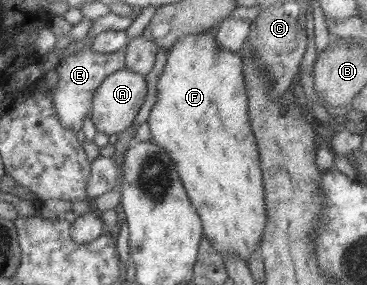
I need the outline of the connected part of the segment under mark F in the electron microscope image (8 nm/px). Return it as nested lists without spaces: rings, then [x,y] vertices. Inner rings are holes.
[[[207,31],[176,40],[168,55],[164,71],[158,76],[156,102],[147,120],[151,140],[158,147],[164,147],[175,163],[189,200],[201,217],[203,235],[210,244],[222,257],[232,254],[250,265],[250,257],[259,251],[262,241],[267,207],[259,149],[250,125],[242,56],[218,47],[214,34]]]

